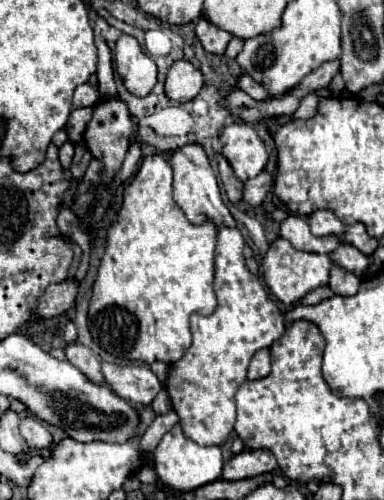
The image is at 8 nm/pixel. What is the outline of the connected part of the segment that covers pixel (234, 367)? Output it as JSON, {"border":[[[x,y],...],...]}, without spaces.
{"border":[[[221,228],[217,236],[214,291],[217,310],[211,316],[193,314],[193,342],[183,358],[169,366],[167,392],[179,416],[183,434],[199,446],[221,446],[235,424],[235,392],[247,380],[247,366],[255,352],[271,348],[285,334],[285,318],[267,288],[253,276],[243,258],[243,236],[237,228]]]}

